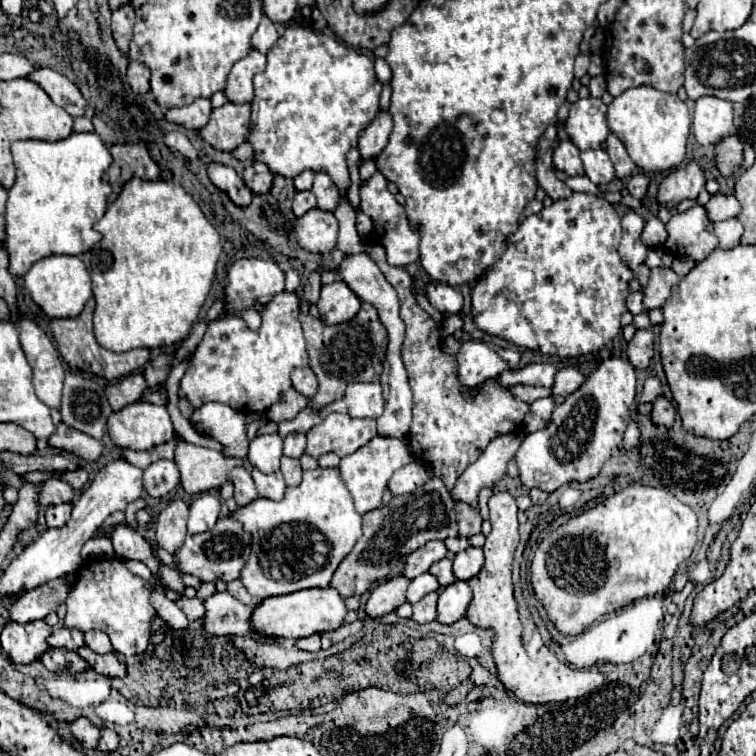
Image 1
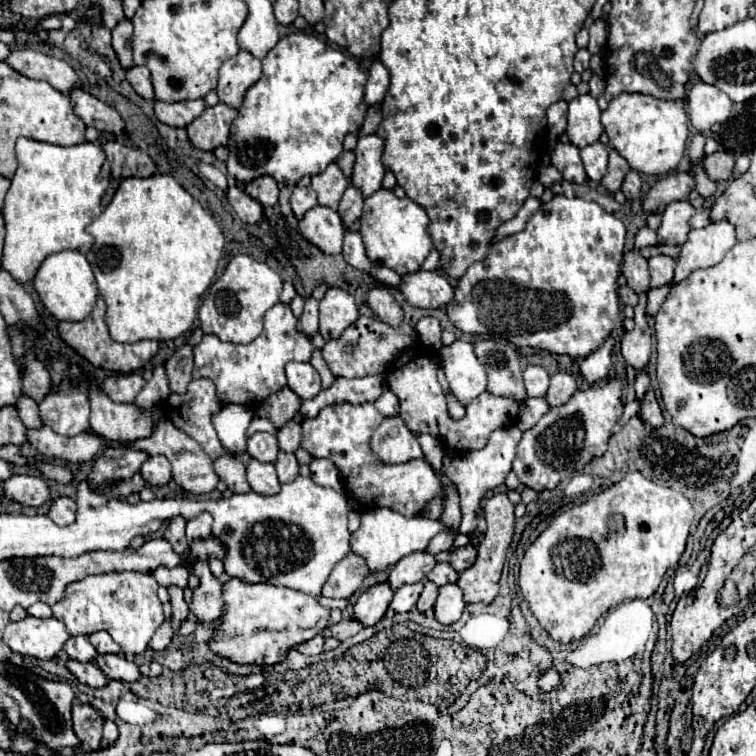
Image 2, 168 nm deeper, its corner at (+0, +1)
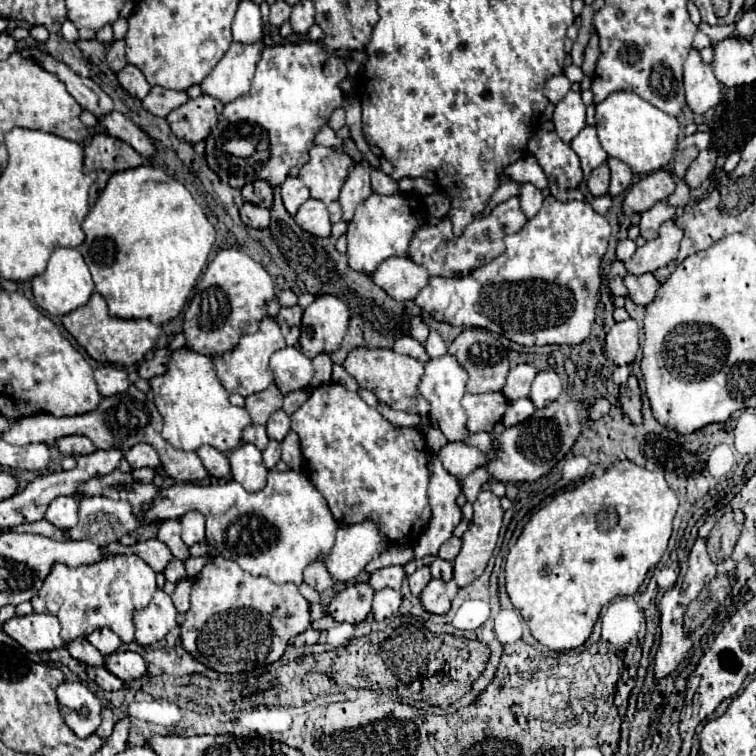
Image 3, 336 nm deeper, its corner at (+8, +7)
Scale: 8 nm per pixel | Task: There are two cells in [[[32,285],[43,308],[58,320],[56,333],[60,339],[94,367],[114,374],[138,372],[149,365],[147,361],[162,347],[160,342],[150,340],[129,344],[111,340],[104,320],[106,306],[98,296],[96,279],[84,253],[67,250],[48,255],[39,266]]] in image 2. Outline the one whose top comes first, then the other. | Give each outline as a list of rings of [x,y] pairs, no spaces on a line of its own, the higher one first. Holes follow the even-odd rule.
[[[61,251],[48,255],[42,261],[34,279],[32,290],[36,291],[43,308],[58,322],[76,322],[85,319],[98,299],[98,287],[86,254],[79,251]]]
[[[98,296],[93,310],[85,319],[76,322],[58,322],[56,333],[59,334],[64,343],[67,343],[71,349],[75,350],[78,355],[89,361],[94,367],[101,367],[101,369],[114,374],[128,374],[143,370],[149,365],[147,361],[157,353],[157,349],[162,347],[162,344],[150,340],[129,344],[112,341],[104,320],[105,311],[105,303],[102,297]]]

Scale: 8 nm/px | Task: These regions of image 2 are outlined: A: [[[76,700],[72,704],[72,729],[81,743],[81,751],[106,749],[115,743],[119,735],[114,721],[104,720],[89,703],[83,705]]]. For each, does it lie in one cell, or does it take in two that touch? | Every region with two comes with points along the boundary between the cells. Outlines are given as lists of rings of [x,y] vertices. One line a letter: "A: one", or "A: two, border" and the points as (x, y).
A: two, border (104, 720), (99, 741), (100, 747)

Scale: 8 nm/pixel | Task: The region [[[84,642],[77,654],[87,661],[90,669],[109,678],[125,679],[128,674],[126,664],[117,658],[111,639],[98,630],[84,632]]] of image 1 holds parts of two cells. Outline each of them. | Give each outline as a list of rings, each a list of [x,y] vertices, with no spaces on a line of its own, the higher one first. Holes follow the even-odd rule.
[[[90,630],[84,632],[84,642],[88,648],[91,648],[96,654],[107,654],[114,652],[114,648],[111,644],[111,639],[105,634],[98,630]]]
[[[83,645],[76,651],[79,657],[87,661],[90,669],[95,670],[98,674],[109,678],[117,677],[121,679],[125,679],[128,674],[126,664],[119,660],[114,652],[96,654],[96,652],[93,652],[93,650],[86,645]]]

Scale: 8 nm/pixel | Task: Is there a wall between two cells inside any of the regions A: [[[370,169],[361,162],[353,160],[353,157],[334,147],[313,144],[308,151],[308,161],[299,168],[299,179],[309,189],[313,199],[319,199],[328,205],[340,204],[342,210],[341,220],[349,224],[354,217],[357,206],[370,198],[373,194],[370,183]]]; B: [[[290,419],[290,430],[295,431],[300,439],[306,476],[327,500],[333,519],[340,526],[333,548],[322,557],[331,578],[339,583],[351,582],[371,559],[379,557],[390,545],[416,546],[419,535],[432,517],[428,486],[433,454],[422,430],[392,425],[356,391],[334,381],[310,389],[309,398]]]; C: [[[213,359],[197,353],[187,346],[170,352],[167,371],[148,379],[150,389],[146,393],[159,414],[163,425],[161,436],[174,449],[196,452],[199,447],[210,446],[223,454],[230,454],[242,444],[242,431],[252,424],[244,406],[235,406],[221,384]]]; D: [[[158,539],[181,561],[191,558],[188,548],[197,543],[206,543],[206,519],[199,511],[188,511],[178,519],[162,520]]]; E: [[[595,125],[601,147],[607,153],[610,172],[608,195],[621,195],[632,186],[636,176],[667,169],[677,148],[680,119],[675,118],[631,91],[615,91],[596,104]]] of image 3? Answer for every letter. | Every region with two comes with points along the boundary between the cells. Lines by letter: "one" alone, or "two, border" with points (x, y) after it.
A: two, border (356, 162), (348, 170), (346, 179), (340, 188), (337, 202)
B: two, border (340, 526), (368, 519), (375, 523), (379, 533), (390, 544)
C: one
D: two, border (179, 520), (181, 539), (188, 547)
E: two, border (607, 156), (615, 156), (620, 159), (636, 175)

